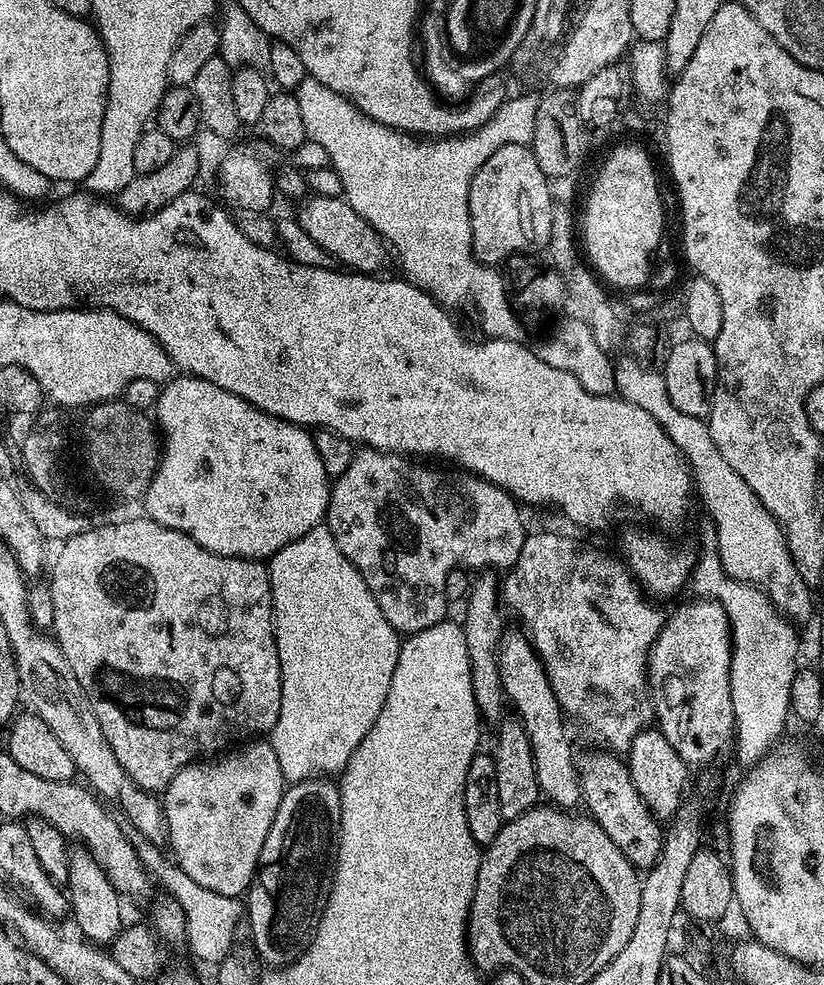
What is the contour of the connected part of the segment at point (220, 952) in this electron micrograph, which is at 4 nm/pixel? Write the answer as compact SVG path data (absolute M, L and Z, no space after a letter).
M143 838L135 841L138 858L153 877L156 876L168 887L167 895L178 902L184 911L184 940L188 948L200 960L209 960L212 966L219 965L220 961L228 957L233 951L232 939L236 936L236 927L242 924L242 904L235 896L214 894L214 890L206 890L194 882L178 867L167 855L159 852L153 841Z

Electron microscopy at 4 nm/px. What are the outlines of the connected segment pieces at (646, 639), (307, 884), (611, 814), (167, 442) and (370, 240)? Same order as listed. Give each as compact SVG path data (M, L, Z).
M556 532L525 535L518 562L505 575L508 576L505 580L503 577L502 604L524 623L523 631L540 655L565 717L573 716L588 731L589 738L600 743L597 745L624 754L654 716L648 691L648 651L658 638L666 616L641 591L631 571L617 560L603 556L598 549L572 536L559 536Z
M313 778L310 780L298 780L292 783L289 783L284 790L284 797L282 798L282 802L278 806L278 814L274 814L274 822L270 826L270 834L266 834L266 842L262 842L262 854L258 858L258 862L256 863L256 875L252 877L252 884L249 886L246 893L246 924L249 924L252 927L252 940L250 940L251 947L256 949L257 957L261 961L264 960L268 963L268 966L283 966L286 964L291 964L292 961L296 960L301 954L303 954L304 949L307 948L309 942L312 940L312 935L316 933L316 927L318 926L318 922L322 918L322 914L324 913L324 907L326 906L326 902L328 901L328 896L332 893L332 874L336 866L336 842L340 838L340 789L338 787L337 781L332 778Z
M608 750L588 752L578 760L578 775L580 777L580 795L587 815L595 820L602 830L622 850L622 854L630 863L640 870L648 870L660 856L664 844L664 832L661 821L653 816L646 806L642 794L634 786L628 773L628 765L619 755Z
M187 374L177 375L161 387L160 397L156 399L154 420L162 433L162 455L160 467L156 469L156 477L148 483L148 491L142 497L144 508L148 511L145 512L147 519L158 522L162 526L170 526L170 530L178 530L194 538L198 546L214 554L237 556L261 562L267 561L278 550L282 550L282 546L290 546L290 542L302 538L302 534L321 527L322 521L328 515L330 477L326 474L326 466L322 466L322 458L318 458L318 450L312 441L313 433L309 429L266 414L250 402L230 394L230 390L222 390L222 386L214 386L214 382L206 382L202 378Z
M312 194L307 198L309 200L301 206L300 214L298 213L298 221L302 230L310 238L314 238L314 242L322 250L328 252L333 261L341 260L344 263L341 265L365 274L379 273L384 259L390 256L390 249L381 236L370 226L370 222L366 222L366 218L359 216L348 205L347 200L339 196L326 198Z

